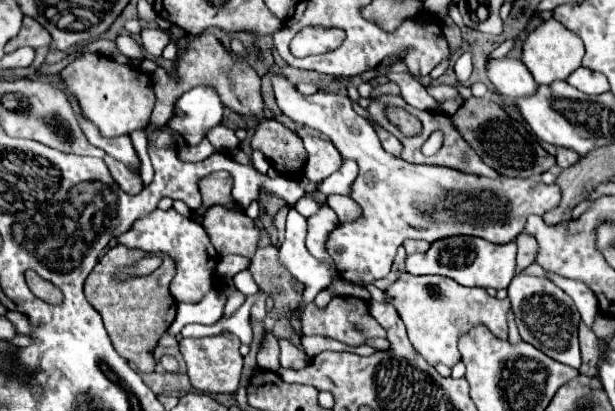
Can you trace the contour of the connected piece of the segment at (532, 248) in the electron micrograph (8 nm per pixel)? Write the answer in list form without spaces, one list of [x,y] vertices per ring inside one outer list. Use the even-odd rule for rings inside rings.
[[[526,232],[518,234],[518,258],[516,258],[516,272],[522,272],[526,266],[530,266],[538,256],[538,242],[534,242],[532,236],[526,236]]]

